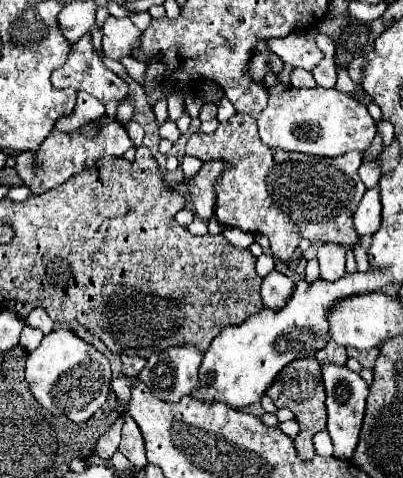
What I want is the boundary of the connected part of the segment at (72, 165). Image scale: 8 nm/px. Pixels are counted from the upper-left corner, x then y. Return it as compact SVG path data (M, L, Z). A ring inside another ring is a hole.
M102 115L98 121L98 133L96 135L84 135L78 129L74 131L58 131L54 129L48 139L42 143L40 151L36 155L32 153L16 153L16 175L22 179L22 183L32 191L32 195L40 195L52 187L62 185L64 181L68 181L72 175L84 171L86 167L92 167L96 163L96 159L104 153L114 155L114 157L122 157L130 147L130 135L126 131L126 127L122 123L118 123L116 119L108 119L106 115ZM32 157L38 157L40 165L30 165Z

